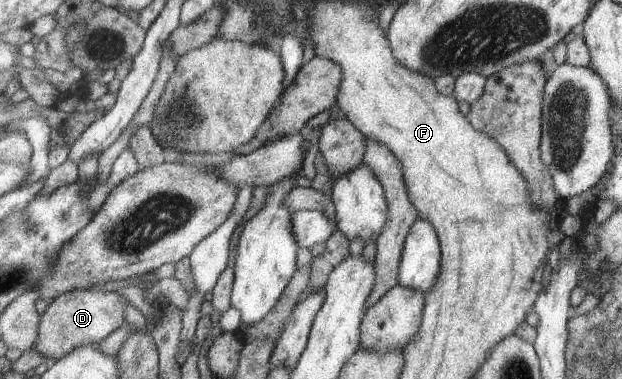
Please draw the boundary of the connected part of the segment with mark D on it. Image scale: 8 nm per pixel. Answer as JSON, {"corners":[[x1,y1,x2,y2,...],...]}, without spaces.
{"corners":[[81,289,62,294,43,313,35,348,42,355,45,355,50,363,62,359,77,347,88,344,98,345,110,334,113,334,113,331,120,329,125,324,125,308,127,308,127,298,124,298,117,291,103,292,95,289]]}

